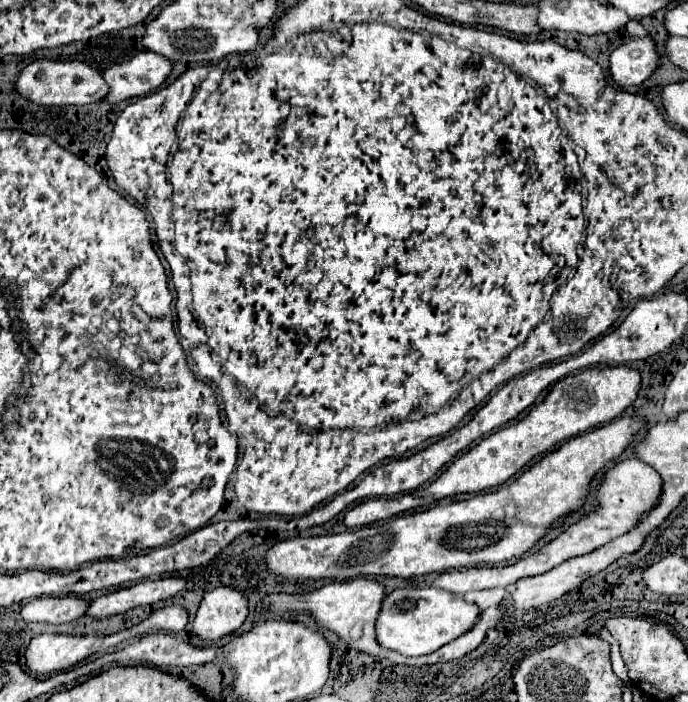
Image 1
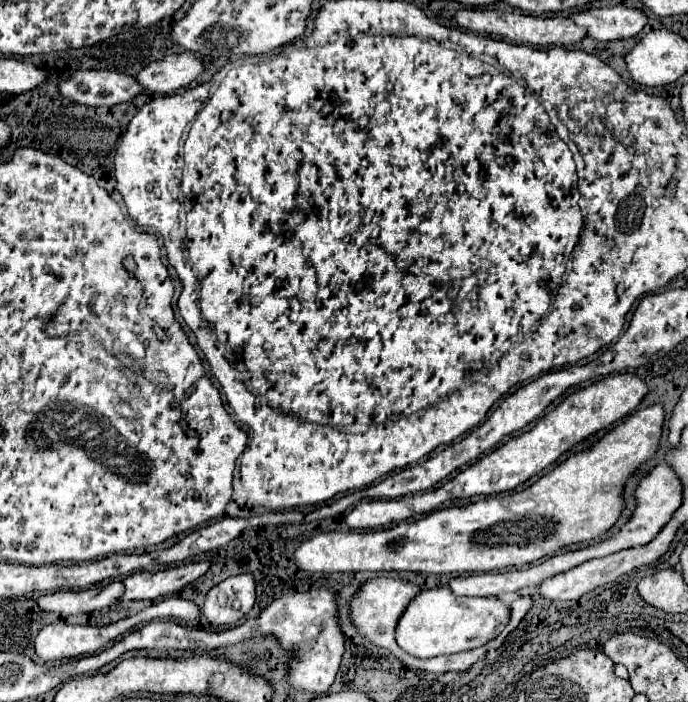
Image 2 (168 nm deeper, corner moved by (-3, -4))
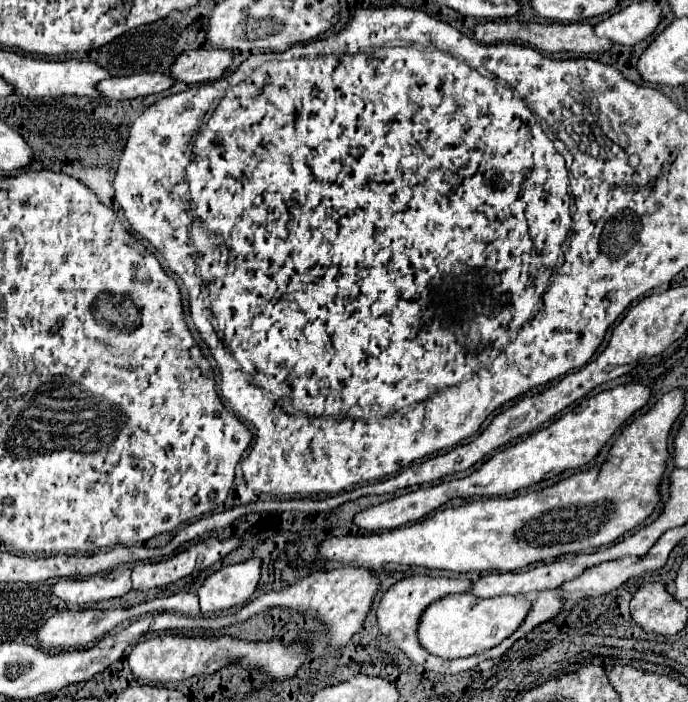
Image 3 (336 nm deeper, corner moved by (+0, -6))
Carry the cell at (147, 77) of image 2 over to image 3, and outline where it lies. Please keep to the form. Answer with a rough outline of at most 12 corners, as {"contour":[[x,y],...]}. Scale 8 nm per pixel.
{"contour":[[226,49],[184,51],[168,73],[198,85],[222,77],[234,55]]}

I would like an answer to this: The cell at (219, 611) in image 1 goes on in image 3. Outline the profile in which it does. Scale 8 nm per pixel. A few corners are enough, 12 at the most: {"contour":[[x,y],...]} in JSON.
{"contour":[[260,559],[212,573],[198,589],[202,615],[242,607]]}

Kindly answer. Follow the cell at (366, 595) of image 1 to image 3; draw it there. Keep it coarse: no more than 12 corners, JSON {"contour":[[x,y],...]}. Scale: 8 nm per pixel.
{"contour":[[408,577],[384,593],[380,633],[408,659],[434,673],[474,663],[446,663],[418,643],[430,603],[472,589],[470,579]]}

